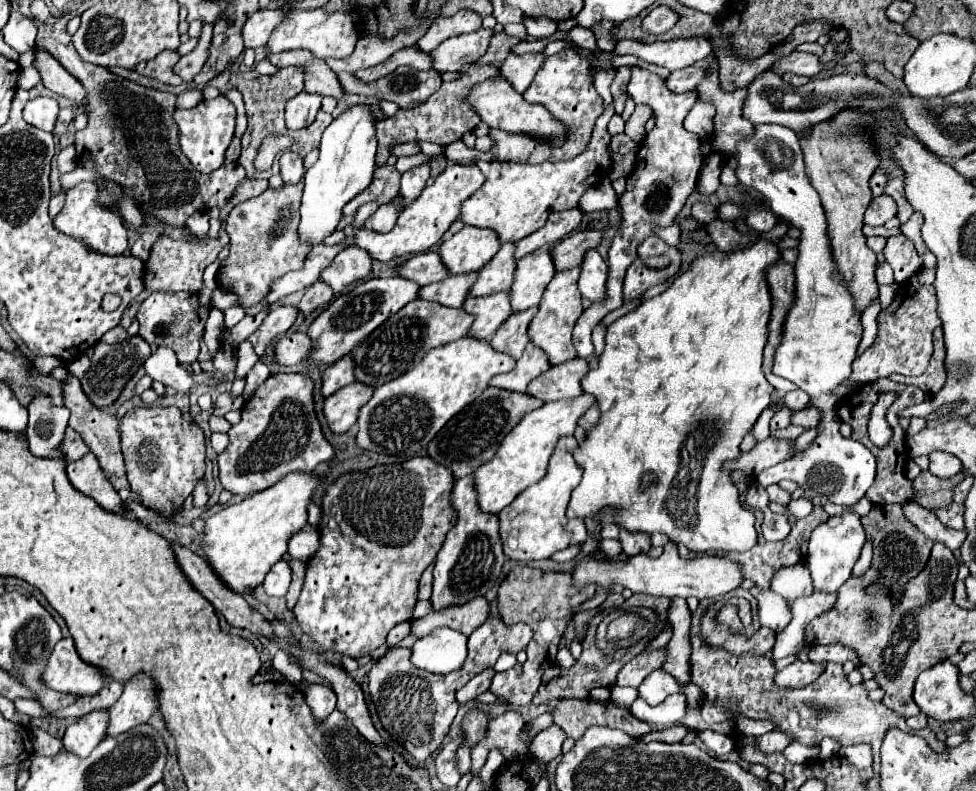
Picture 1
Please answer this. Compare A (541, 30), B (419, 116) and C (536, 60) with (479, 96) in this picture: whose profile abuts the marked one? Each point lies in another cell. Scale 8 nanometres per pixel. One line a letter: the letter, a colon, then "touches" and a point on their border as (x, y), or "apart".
A: apart
B: touches (470, 93)
C: touches (511, 84)

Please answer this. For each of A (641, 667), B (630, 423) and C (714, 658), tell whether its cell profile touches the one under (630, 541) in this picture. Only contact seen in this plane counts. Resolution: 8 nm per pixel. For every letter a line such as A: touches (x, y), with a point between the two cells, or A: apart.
A: apart
B: touches (634, 532)
C: apart

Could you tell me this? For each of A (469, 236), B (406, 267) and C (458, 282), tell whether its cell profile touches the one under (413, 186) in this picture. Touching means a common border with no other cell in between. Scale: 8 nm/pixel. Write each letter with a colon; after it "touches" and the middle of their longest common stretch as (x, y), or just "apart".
A: apart
B: apart
C: apart

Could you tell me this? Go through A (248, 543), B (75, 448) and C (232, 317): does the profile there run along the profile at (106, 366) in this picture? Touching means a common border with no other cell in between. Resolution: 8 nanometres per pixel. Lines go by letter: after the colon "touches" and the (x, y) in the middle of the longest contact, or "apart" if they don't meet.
A: apart
B: apart
C: apart

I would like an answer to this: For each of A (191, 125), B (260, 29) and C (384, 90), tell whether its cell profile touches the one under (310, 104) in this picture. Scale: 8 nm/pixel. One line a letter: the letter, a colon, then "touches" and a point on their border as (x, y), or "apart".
A: apart
B: apart
C: apart

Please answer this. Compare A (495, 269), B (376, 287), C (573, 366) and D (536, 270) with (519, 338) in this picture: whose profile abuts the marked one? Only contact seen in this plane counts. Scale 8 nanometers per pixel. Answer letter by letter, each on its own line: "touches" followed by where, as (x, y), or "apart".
A: apart
B: apart
C: apart
D: touches (524, 310)

